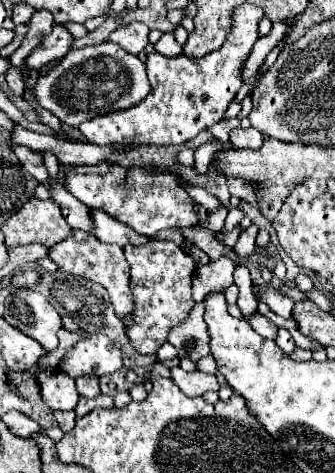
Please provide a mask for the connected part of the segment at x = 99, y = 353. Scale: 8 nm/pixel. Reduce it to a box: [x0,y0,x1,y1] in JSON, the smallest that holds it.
[60,334,122,378]

